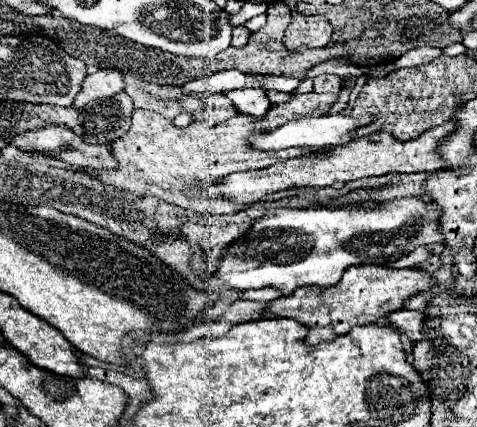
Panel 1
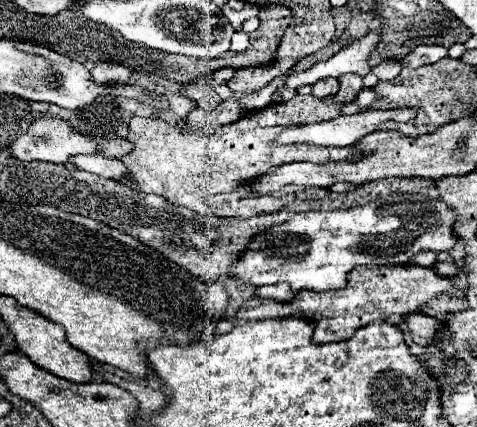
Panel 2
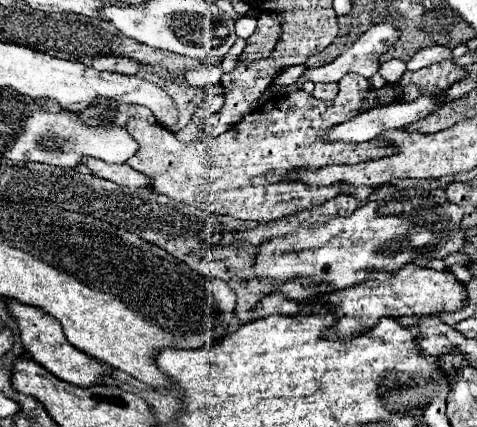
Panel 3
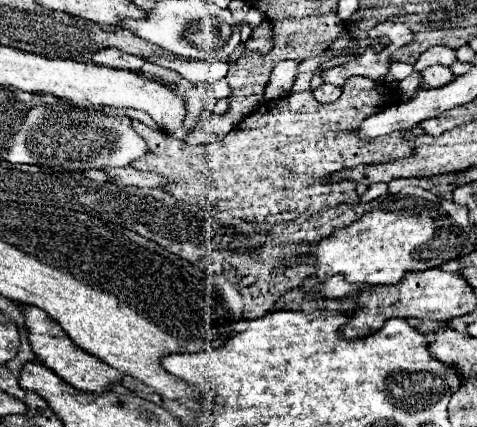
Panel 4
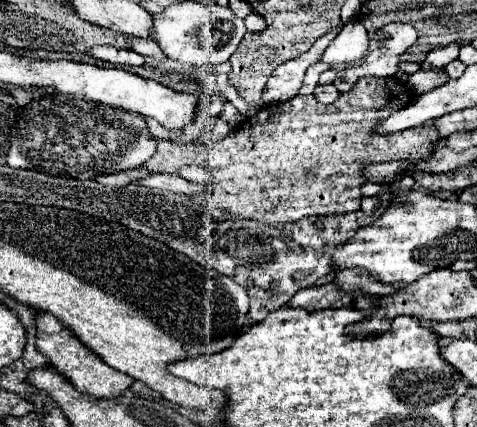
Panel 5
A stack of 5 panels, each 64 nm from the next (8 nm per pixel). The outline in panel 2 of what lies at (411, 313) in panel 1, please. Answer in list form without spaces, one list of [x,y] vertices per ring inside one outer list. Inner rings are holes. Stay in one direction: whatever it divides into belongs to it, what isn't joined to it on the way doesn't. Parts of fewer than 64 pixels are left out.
[[[412,312],[412,314],[404,316],[404,324],[408,326],[412,340],[420,346],[428,346],[440,330],[440,322],[428,314],[422,314],[422,312]]]

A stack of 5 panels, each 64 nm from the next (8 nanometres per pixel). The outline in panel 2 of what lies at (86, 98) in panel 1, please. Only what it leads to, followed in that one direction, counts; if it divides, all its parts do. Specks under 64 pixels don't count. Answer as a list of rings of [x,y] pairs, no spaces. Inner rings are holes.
[[[100,62],[92,68],[92,82],[96,86],[112,86],[112,84],[126,84],[130,80],[130,68],[112,62]]]

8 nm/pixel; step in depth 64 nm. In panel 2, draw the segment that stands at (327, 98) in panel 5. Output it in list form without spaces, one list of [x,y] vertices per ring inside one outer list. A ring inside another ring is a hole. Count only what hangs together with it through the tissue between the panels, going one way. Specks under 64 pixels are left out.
[[[336,78],[318,80],[318,82],[314,84],[314,90],[312,90],[312,94],[314,94],[314,96],[320,96],[320,98],[324,98],[324,96],[328,96],[328,94],[336,94],[336,92],[338,92],[338,80],[336,80]]]

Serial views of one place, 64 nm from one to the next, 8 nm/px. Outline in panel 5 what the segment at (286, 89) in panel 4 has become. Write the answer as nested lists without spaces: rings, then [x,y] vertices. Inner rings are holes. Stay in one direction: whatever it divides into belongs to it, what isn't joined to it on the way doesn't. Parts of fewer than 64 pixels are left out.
[[[340,30],[328,32],[328,34],[326,34],[324,38],[320,38],[308,52],[304,52],[302,56],[298,56],[298,58],[294,58],[294,60],[288,60],[288,62],[280,64],[280,66],[272,72],[272,76],[270,76],[270,80],[268,80],[266,88],[264,88],[264,94],[262,94],[264,102],[266,102],[266,104],[284,102],[284,100],[290,100],[292,96],[296,96],[296,94],[298,94],[298,88],[302,86],[306,68],[308,68],[310,64],[314,64],[314,62],[320,60],[322,52],[324,52],[326,46],[336,38],[338,32],[340,32]]]

